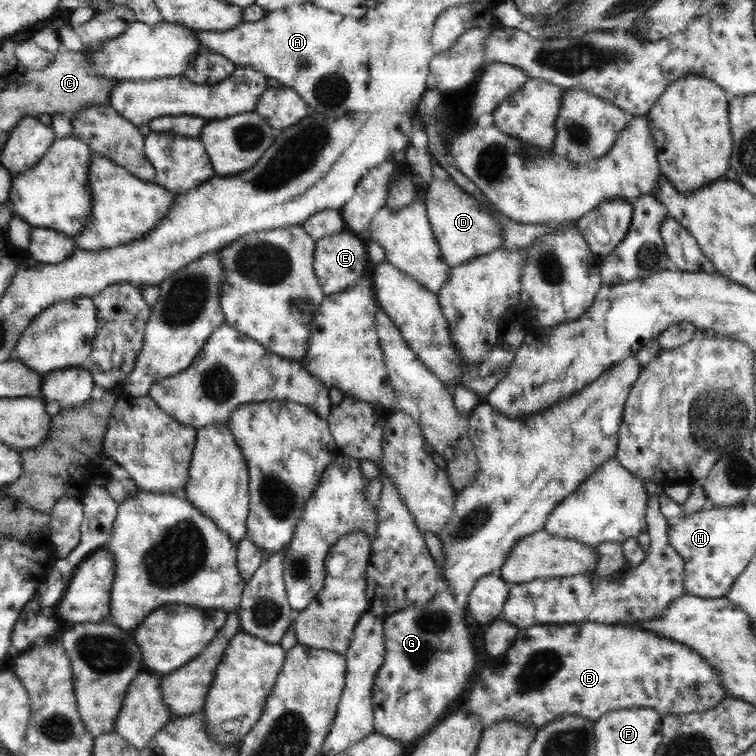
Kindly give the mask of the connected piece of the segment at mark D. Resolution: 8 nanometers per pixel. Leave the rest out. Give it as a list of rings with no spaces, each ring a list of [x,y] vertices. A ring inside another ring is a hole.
[[[433,178],[424,198],[426,214],[429,218],[431,230],[436,238],[436,243],[440,248],[443,260],[448,267],[461,266],[473,257],[482,257],[501,248],[503,239],[500,227],[497,224],[499,221],[496,221],[496,218],[494,218],[492,214],[488,214],[488,210],[486,210],[482,204],[478,204],[478,202],[474,200],[474,196],[470,196],[470,194],[460,188],[456,182],[452,180],[436,180]]]

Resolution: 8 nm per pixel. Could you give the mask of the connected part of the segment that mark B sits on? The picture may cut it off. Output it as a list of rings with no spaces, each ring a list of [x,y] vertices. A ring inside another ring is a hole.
[[[592,621],[574,624],[548,622],[546,624],[538,624],[536,626],[518,629],[514,644],[512,644],[504,654],[492,658],[492,660],[488,662],[488,666],[484,666],[484,668],[480,670],[478,680],[472,684],[472,690],[470,690],[470,694],[468,694],[468,700],[466,700],[463,710],[471,713],[484,725],[483,729],[489,728],[490,725],[496,725],[501,721],[509,721],[516,725],[532,726],[532,729],[538,731],[540,728],[543,728],[544,725],[548,725],[550,722],[556,721],[559,717],[565,715],[579,717],[596,723],[607,713],[632,707],[651,708],[662,716],[666,714],[676,714],[680,716],[691,714],[692,712],[703,712],[704,710],[711,710],[711,708],[716,707],[726,696],[729,696],[729,693],[720,686],[716,670],[714,670],[704,658],[700,658],[700,654],[696,654],[696,652],[690,650],[688,646],[680,644],[680,642],[668,640],[668,638],[664,638],[664,636],[656,636],[656,634],[652,634],[652,632],[644,632],[644,630],[640,630],[640,628],[636,628],[636,626],[633,625],[605,625],[604,623]]]

